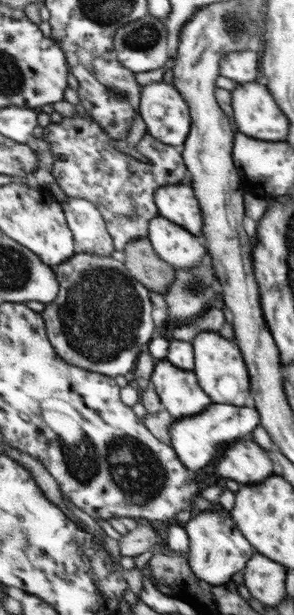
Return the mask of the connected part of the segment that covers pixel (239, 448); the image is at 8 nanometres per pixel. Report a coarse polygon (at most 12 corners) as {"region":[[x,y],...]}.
{"region":[[252,439],[232,442],[216,473],[238,485],[274,474]]}

